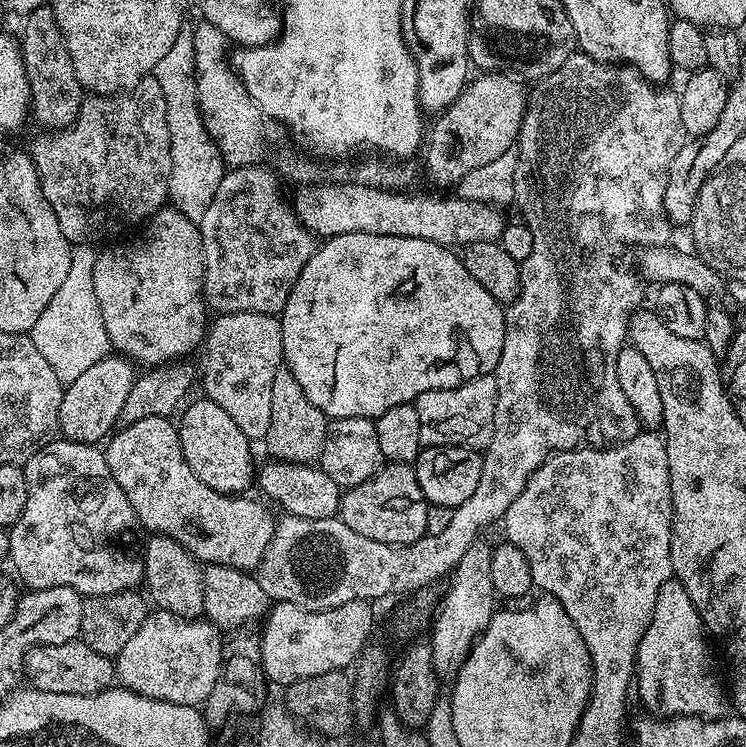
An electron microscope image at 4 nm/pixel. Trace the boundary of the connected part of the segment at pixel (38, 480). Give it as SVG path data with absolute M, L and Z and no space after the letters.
M53 438L25 460L22 467L28 487L26 510L22 510L22 518L8 533L8 560L17 572L19 583L28 590L70 586L83 597L135 589L144 579L142 548L138 540L136 544L138 521L134 506L130 506L126 494L122 494L122 486L110 474L107 455L90 444Z

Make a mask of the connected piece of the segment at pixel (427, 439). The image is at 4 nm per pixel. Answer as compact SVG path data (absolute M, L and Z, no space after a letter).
M492 374L468 380L457 388L423 392L414 402L418 412L418 438L421 445L430 448L487 448L490 434L494 434L494 406L497 394L496 377Z

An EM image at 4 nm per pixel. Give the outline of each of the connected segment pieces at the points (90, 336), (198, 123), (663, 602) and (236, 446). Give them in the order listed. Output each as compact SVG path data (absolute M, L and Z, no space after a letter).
M78 244L73 247L70 271L66 273L62 286L58 286L55 291L54 298L46 302L46 310L42 310L30 333L34 346L38 346L42 358L46 358L47 364L54 369L54 374L58 374L61 384L65 386L74 382L74 378L78 378L85 370L90 370L94 362L102 362L102 358L110 352L106 324L102 322L102 310L98 306L98 294L94 294L94 262L97 255L97 249L91 244Z
M189 25L180 28L170 52L154 66L152 76L158 82L166 101L166 122L170 133L171 176L169 203L188 219L198 222L213 201L214 191L221 184L226 165L216 143L205 128L197 102L196 55L193 32Z
M673 578L667 580L658 590L658 598L654 602L654 614L650 618L650 626L646 634L642 634L642 642L636 651L636 671L634 673L634 692L649 708L649 713L660 718L673 716L698 716L702 720L721 719L729 711L730 700L726 688L720 685L716 672L712 669L712 656L708 653L706 629L694 602L690 602L690 594Z
M207 398L199 399L192 405L189 403L179 413L181 416L180 420L178 419L182 454L186 462L190 462L190 470L194 470L194 474L198 474L198 478L214 490L229 494L247 493L248 487L251 484L253 487L254 484L253 445L246 438L246 434L242 434L238 426L234 426L230 414L226 414L222 406Z

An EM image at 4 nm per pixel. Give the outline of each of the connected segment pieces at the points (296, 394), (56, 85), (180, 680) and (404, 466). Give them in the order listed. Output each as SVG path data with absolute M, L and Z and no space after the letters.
M282 366L274 374L274 383L270 386L270 430L266 437L268 444L268 456L274 460L284 460L288 464L316 464L322 454L322 446L326 446L326 430L330 420L324 415L310 398L306 398L302 388L298 386L298 380L294 378L287 366Z
M45 6L27 13L23 20L24 29L18 32L18 39L28 79L31 115L40 119L44 127L41 129L69 128L78 118L86 92L74 74L74 64L70 62L70 50L66 50L66 38L58 26L58 18L54 18L51 7Z
M169 612L150 614L114 657L119 687L146 698L195 708L208 699L222 671L221 629L206 618L183 620Z
M385 463L366 482L343 489L338 519L374 542L409 544L426 535L428 499L416 481L416 470L411 463Z

